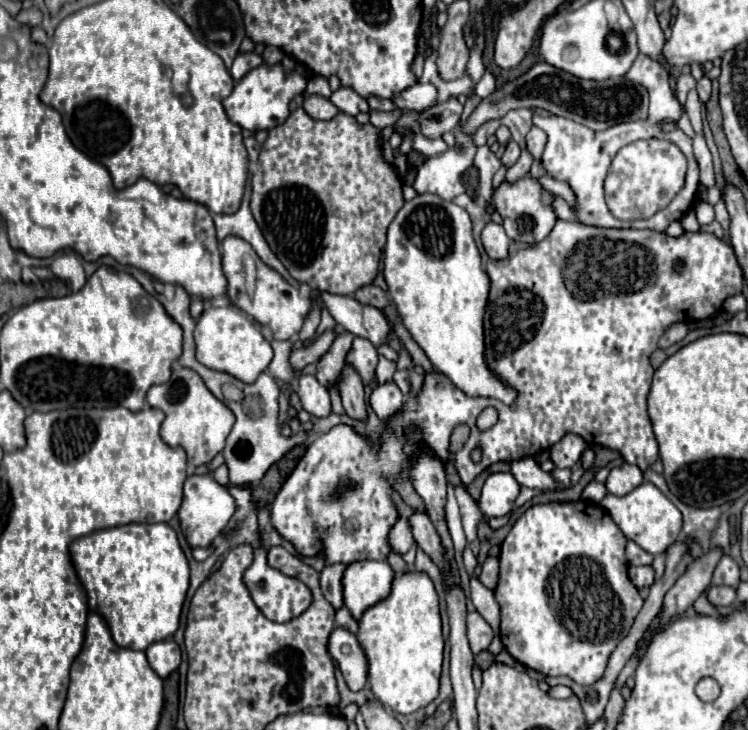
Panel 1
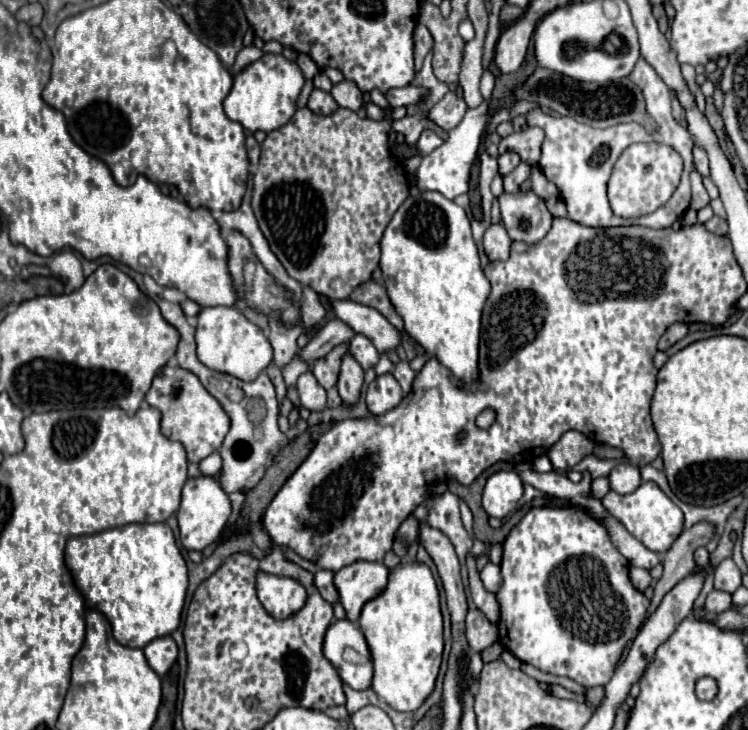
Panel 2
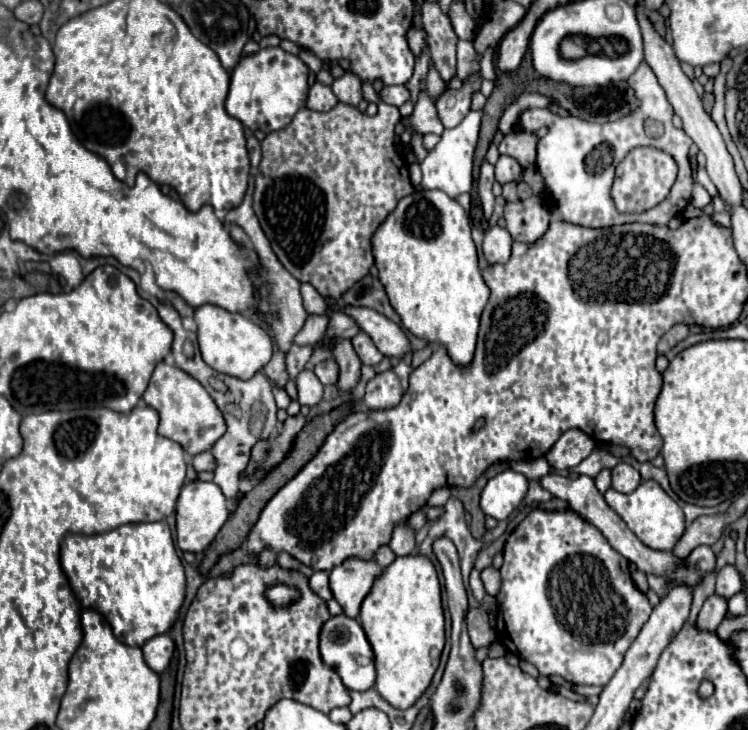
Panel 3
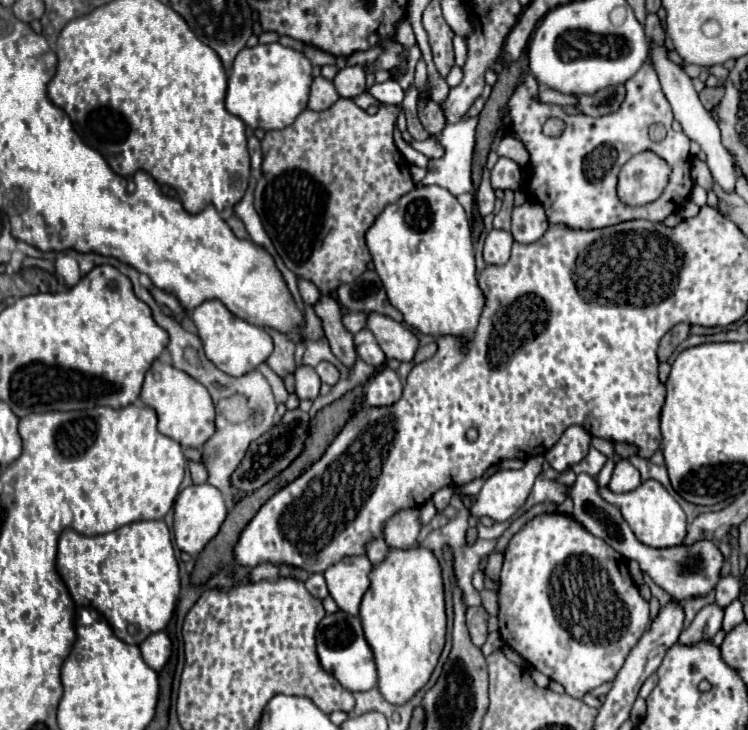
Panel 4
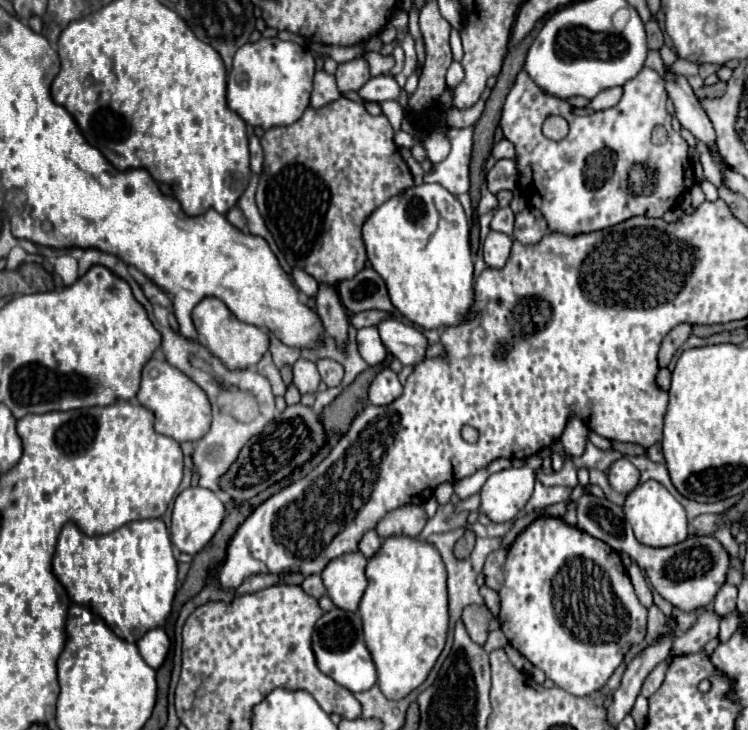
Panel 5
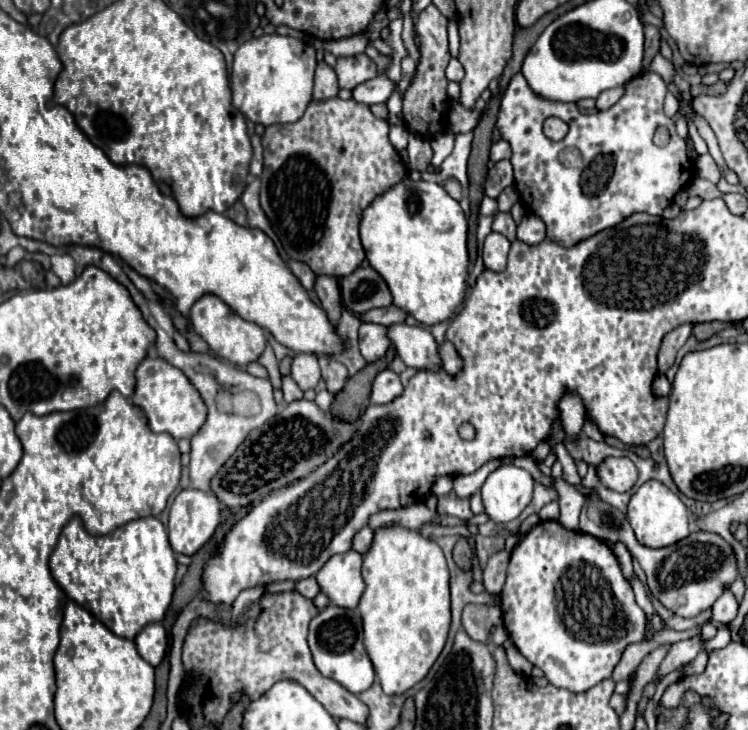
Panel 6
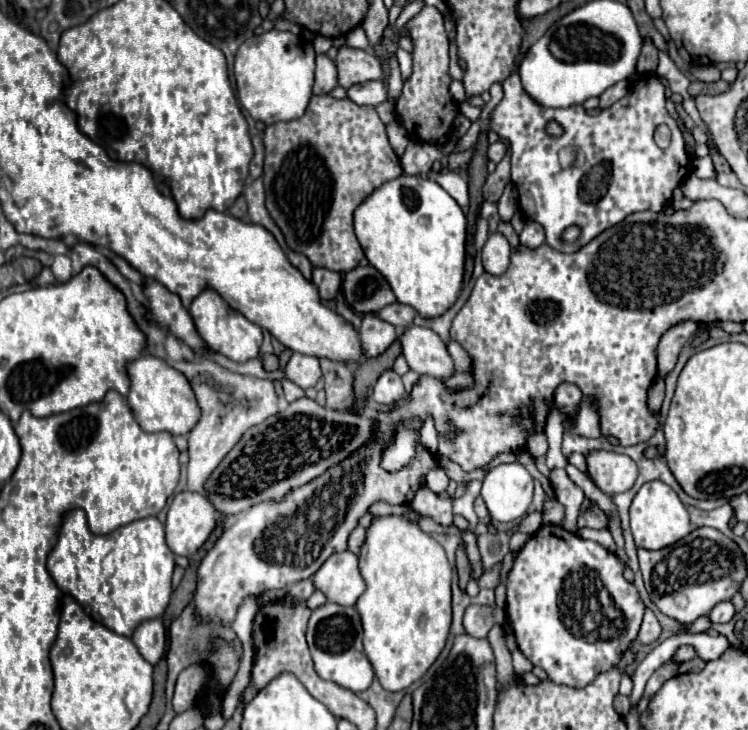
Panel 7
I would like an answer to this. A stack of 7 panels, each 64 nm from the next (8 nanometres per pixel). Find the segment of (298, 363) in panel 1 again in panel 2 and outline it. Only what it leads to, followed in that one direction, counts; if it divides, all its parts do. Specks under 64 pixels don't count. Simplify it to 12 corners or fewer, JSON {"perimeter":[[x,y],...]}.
{"perimeter":[[332,318],[300,350],[302,360],[318,360],[354,338],[352,328]]}

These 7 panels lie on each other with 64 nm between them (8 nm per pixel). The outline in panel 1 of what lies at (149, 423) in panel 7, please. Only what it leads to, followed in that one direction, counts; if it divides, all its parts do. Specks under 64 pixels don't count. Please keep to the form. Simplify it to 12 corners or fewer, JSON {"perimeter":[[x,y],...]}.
{"perimeter":[[172,368],[146,400],[190,466],[222,452],[234,416],[196,372]]}

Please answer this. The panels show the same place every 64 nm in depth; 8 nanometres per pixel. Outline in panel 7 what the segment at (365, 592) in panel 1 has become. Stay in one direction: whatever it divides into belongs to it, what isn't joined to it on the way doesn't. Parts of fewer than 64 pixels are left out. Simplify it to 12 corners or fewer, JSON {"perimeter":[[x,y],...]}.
{"perimeter":[[332,554],[312,580],[328,602],[354,606],[366,588],[358,556]]}

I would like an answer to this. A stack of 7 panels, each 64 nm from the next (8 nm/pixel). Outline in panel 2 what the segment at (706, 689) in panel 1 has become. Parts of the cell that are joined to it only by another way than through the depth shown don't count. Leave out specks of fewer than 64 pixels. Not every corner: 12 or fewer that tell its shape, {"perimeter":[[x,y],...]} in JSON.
{"perimeter":[[710,677],[700,679],[695,692],[700,700],[712,699],[718,692]]}

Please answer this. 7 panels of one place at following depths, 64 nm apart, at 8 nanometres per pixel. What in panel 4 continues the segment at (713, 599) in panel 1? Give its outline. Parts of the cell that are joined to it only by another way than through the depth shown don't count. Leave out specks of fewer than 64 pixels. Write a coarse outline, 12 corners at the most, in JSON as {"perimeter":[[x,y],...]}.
{"perimeter":[[704,606],[692,624],[682,630],[684,646],[712,640],[722,626],[724,610]]}

